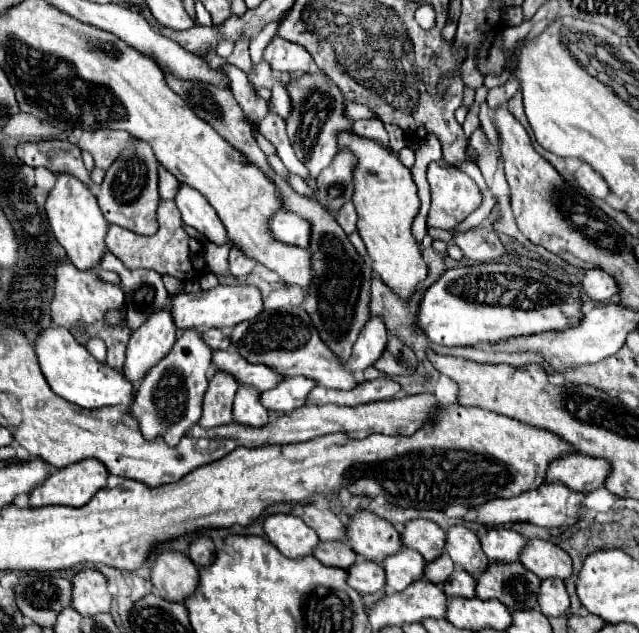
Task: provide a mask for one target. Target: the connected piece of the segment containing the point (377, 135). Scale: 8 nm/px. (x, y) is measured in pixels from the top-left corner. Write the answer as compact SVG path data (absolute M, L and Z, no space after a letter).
M367 118L367 120L353 122L353 132L359 136L365 136L365 138L375 138L381 144L389 144L385 124L379 118Z

